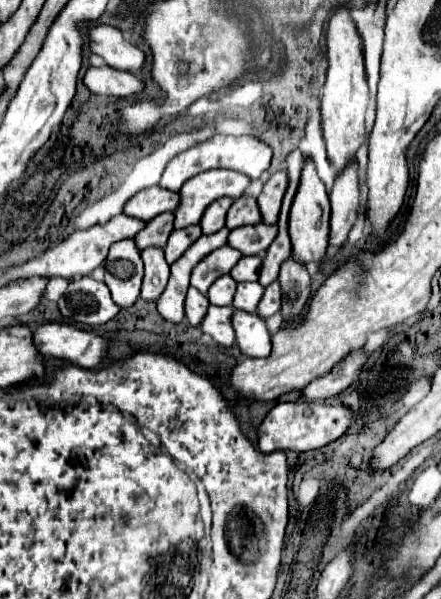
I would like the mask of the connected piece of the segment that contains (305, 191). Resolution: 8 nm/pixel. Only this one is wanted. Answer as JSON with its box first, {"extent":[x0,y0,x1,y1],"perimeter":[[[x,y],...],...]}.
{"extent":[290,158,330,264],"perimeter":[[[308,158],[304,164],[302,180],[290,210],[290,238],[292,238],[292,248],[294,248],[294,260],[300,264],[310,264],[316,262],[320,264],[326,258],[328,250],[328,232],[330,232],[330,202],[328,202],[328,192],[324,188],[324,182],[316,174],[314,162]]]}

